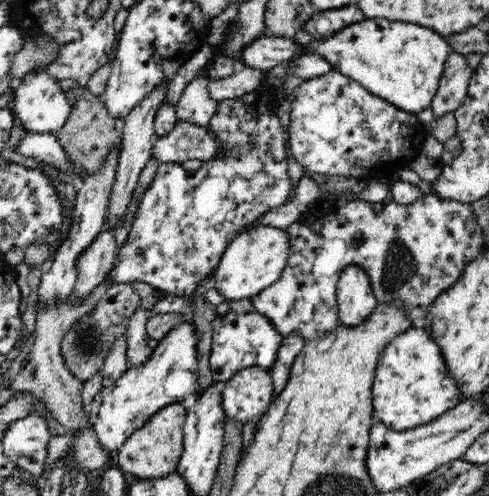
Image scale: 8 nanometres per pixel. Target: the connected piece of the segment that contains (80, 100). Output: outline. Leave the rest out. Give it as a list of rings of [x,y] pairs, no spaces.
[[[87,86],[70,88],[66,93],[73,107],[64,126],[54,132],[54,135],[66,154],[73,174],[84,180],[103,167],[108,155],[120,152],[125,119],[124,116],[112,116],[100,95],[92,94]]]

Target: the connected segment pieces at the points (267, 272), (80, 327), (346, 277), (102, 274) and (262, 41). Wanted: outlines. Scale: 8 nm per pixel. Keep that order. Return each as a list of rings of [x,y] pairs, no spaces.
[[[246,228],[225,248],[213,271],[213,287],[227,300],[250,299],[274,284],[286,268],[291,242],[286,228]]]
[[[132,283],[115,284],[107,289],[88,314],[82,314],[76,322],[68,326],[68,330],[60,342],[61,354],[64,365],[79,382],[87,383],[103,370],[114,343],[124,337],[130,317],[139,306],[140,297],[133,290]]]
[[[358,265],[347,266],[341,273],[336,289],[339,322],[350,329],[361,325],[373,315],[377,305],[370,279]]]
[[[103,227],[96,235],[94,242],[78,256],[77,279],[72,299],[86,298],[93,288],[106,279],[118,250],[114,231]]]
[[[262,36],[240,50],[238,61],[242,65],[266,72],[292,59],[298,52],[298,43],[286,37]]]

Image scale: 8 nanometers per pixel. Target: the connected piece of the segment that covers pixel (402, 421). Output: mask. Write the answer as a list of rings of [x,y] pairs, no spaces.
[[[424,324],[413,325],[406,332],[394,336],[380,356],[372,388],[373,408],[380,422],[386,424],[388,428],[396,432],[406,431],[437,420],[442,414],[466,400],[461,390],[458,381],[454,381],[450,375],[448,365],[442,357],[442,349],[438,347],[430,329]]]

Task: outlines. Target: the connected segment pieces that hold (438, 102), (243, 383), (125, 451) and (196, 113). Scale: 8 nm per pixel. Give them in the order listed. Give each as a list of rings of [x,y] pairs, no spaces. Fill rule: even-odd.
[[[451,51],[446,59],[442,82],[430,106],[434,118],[453,113],[462,104],[472,75],[473,70],[470,69],[466,56]]]
[[[242,369],[224,384],[222,408],[227,417],[238,422],[248,423],[260,418],[273,403],[273,379],[268,369]]]
[[[182,403],[169,404],[156,412],[143,428],[132,433],[114,453],[116,466],[139,480],[158,479],[174,473],[183,451],[183,427],[186,416],[187,410]]]
[[[208,63],[198,73],[182,91],[176,103],[177,120],[191,122],[198,126],[207,126],[210,119],[219,109],[220,100],[214,100],[210,96],[208,83],[210,76],[207,74]]]

